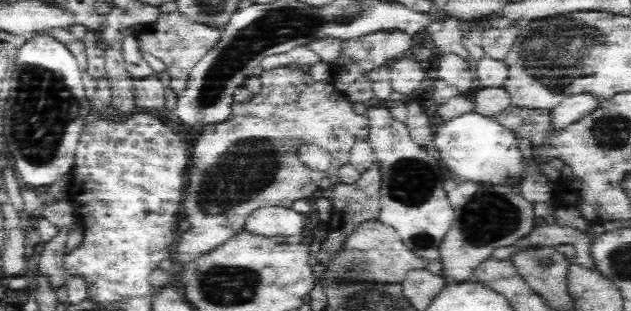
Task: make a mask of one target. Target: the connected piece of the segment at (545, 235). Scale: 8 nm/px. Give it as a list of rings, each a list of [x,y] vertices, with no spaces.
[[[543,223],[541,227],[535,227],[525,239],[521,239],[519,243],[511,245],[511,247],[503,247],[503,249],[495,249],[491,259],[495,261],[511,261],[519,251],[535,251],[535,249],[545,249],[545,247],[557,247],[557,245],[573,245],[575,253],[577,253],[577,263],[579,265],[587,265],[587,269],[595,267],[595,261],[591,259],[591,237],[587,233],[581,233],[577,229],[569,229],[569,227],[559,227]]]

